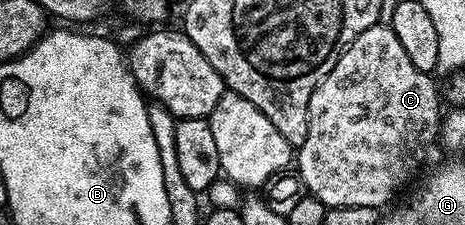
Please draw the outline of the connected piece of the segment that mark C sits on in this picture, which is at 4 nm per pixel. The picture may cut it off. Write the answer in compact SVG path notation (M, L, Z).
M378 25L359 33L349 42L349 46L342 51L339 61L335 61L335 69L323 77L323 81L311 93L309 102L309 120L307 121L307 141L296 148L295 151L295 171L305 182L305 190L308 194L314 195L325 208L330 207L375 207L384 208L384 203L389 203L393 199L393 194L416 173L421 167L421 162L425 159L425 154L429 151L432 143L436 144L441 130L441 120L443 118L443 99L439 94L439 87L433 84L434 76L428 71L415 69L411 65L411 60L407 58L407 53L403 50L403 45L399 45L399 37L387 25Z

